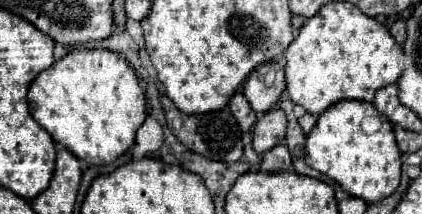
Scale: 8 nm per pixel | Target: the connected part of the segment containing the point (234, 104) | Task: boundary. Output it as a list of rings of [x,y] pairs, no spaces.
[[[236,91],[228,103],[232,115],[236,117],[238,125],[242,127],[242,131],[250,131],[252,125],[256,123],[256,111],[250,107],[250,103],[246,101],[246,97],[242,95],[242,91]]]

